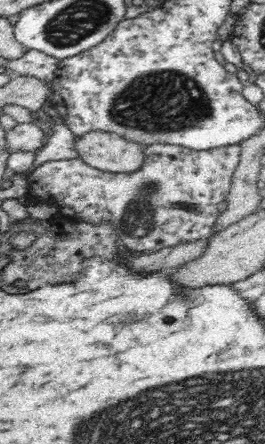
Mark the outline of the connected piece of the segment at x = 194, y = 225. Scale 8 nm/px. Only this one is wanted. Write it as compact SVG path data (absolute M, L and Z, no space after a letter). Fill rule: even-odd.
M239 144L209 150L187 150L185 147L151 145L145 147L145 165L133 173L111 173L98 170L77 159L44 161L28 176L26 203L36 201L60 208L69 207L76 217L91 225L110 223L129 249L157 252L164 247L177 245L185 240L196 240L210 236L215 218L219 213L217 204L226 199L231 187L233 172L240 160Z

